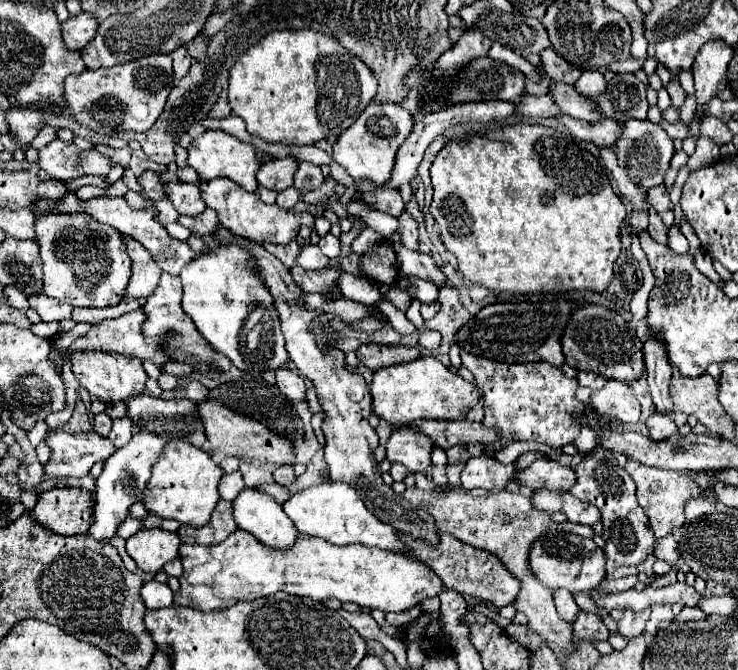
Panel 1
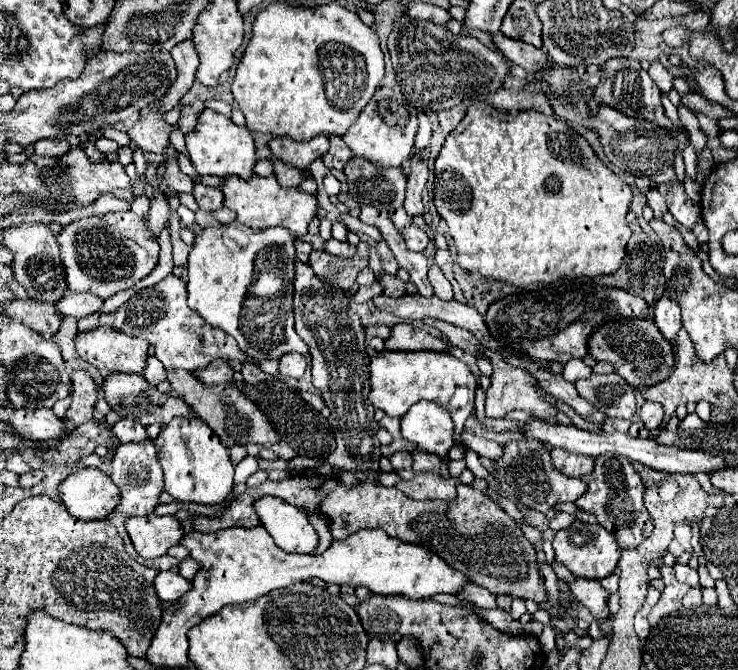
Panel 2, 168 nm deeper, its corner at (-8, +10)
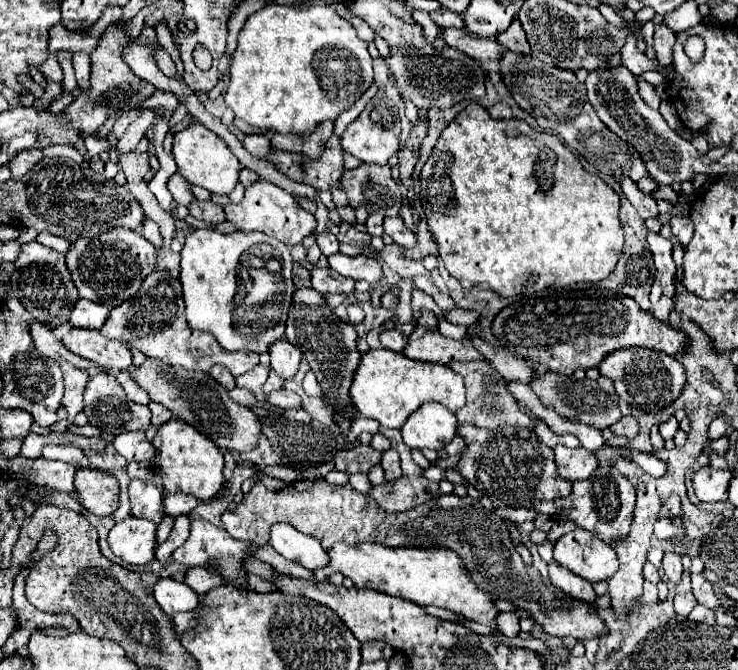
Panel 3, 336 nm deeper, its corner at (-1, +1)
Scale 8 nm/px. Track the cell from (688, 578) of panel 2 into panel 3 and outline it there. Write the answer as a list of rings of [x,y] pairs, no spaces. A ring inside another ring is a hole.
[[[665,553],[663,555],[663,571],[669,577],[669,583],[675,583],[681,579],[683,567],[681,567],[681,557],[677,553]]]

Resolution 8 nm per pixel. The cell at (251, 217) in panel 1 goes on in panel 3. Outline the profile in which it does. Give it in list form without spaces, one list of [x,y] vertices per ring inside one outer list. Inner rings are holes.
[[[259,179],[257,183],[253,183],[251,187],[245,189],[245,197],[241,203],[233,205],[225,205],[223,207],[227,213],[227,219],[233,221],[237,225],[239,231],[263,231],[279,241],[283,241],[285,245],[299,245],[307,235],[315,233],[317,221],[311,213],[307,213],[293,195],[289,195],[287,191],[283,191],[281,187]]]

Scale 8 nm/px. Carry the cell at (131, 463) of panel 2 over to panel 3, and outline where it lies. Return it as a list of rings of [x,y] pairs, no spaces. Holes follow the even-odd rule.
[[[133,479],[129,485],[129,499],[135,517],[151,519],[155,525],[163,519],[163,493],[155,487],[153,481]]]

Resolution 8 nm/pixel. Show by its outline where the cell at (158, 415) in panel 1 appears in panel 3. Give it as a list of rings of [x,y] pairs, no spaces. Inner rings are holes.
[[[105,371],[95,373],[85,387],[83,393],[83,411],[89,417],[89,425],[97,427],[103,435],[117,435],[121,429],[135,431],[135,429],[147,429],[151,421],[151,411],[145,405],[137,405],[123,393],[121,385],[113,375],[107,375]]]

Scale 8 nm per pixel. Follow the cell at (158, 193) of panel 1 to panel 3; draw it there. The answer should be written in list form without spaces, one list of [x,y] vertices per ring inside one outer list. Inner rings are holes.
[[[179,173],[171,175],[167,187],[169,187],[169,191],[171,191],[171,195],[173,195],[173,199],[175,199],[177,205],[187,207],[189,203],[195,201],[195,195],[191,193],[191,185],[183,177],[179,177]]]

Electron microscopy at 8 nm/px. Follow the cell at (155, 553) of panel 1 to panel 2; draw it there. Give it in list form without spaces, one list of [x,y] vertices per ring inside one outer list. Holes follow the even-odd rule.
[[[156,514],[128,518],[126,530],[134,542],[136,552],[148,560],[164,556],[168,548],[180,544],[184,536],[184,526],[178,518]]]

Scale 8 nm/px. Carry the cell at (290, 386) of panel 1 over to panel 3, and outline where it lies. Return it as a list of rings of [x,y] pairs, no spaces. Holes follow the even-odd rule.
[[[285,337],[277,339],[269,347],[269,355],[271,355],[271,369],[275,369],[279,377],[291,379],[297,373],[301,363],[301,349],[291,345]]]

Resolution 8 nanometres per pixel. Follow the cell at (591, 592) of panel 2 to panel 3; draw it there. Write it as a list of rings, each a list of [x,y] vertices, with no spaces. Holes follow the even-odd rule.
[[[549,561],[549,579],[555,587],[563,589],[565,593],[571,593],[573,597],[583,597],[583,601],[595,601],[595,591],[591,583],[587,583],[583,577],[569,573],[569,569],[555,565],[555,561]]]

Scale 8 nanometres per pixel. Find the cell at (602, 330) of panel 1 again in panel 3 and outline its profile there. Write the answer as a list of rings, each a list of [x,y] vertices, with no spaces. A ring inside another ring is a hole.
[[[619,349],[619,353],[611,353],[611,357],[601,361],[599,371],[603,377],[609,377],[615,383],[615,391],[623,401],[627,401],[633,409],[647,413],[669,407],[681,395],[687,383],[685,369],[675,357],[667,357],[665,353],[651,349]]]

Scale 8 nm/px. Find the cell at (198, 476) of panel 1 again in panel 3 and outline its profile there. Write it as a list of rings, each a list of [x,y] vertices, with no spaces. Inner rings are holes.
[[[171,417],[167,423],[163,423],[153,439],[153,447],[155,447],[155,465],[157,465],[157,473],[161,473],[161,481],[163,481],[163,489],[167,493],[191,493],[201,501],[209,501],[213,499],[225,477],[223,477],[223,453],[221,449],[209,441],[209,437],[205,437],[203,433],[199,433],[197,429],[193,429],[191,425],[187,425],[181,419]]]

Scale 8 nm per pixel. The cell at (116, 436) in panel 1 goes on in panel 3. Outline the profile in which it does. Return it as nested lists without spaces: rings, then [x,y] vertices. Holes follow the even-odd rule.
[[[125,431],[115,437],[113,447],[127,461],[149,461],[155,457],[153,445],[147,441],[145,431]]]

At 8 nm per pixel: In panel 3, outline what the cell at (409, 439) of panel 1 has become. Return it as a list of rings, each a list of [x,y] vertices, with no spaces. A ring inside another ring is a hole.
[[[431,401],[423,403],[415,413],[411,413],[407,423],[401,427],[401,433],[403,441],[411,449],[441,449],[455,437],[455,429],[455,413]]]

